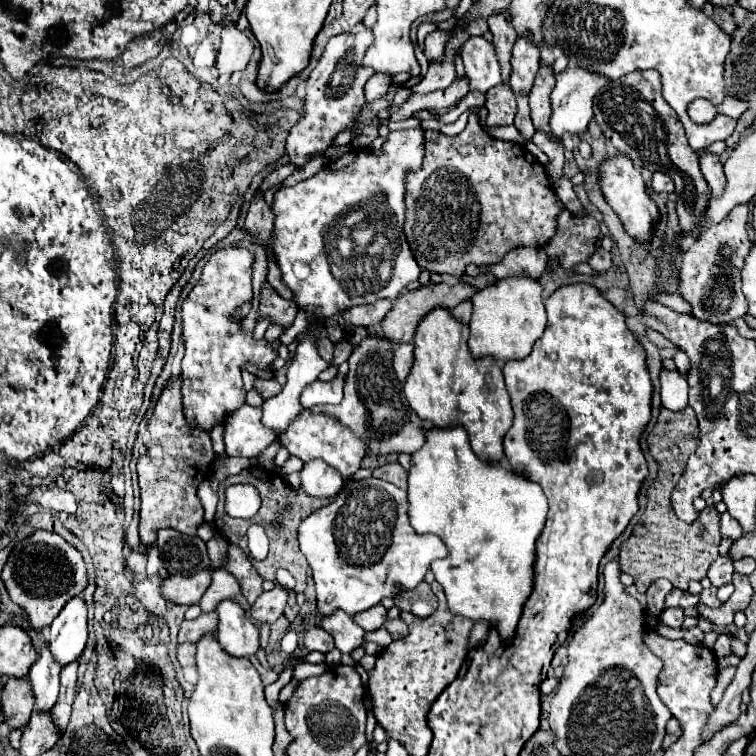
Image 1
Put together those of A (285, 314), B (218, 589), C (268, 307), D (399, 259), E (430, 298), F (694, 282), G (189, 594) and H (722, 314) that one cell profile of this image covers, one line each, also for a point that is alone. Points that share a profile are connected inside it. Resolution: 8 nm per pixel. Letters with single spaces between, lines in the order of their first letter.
A C
B
D
E
F H
G

